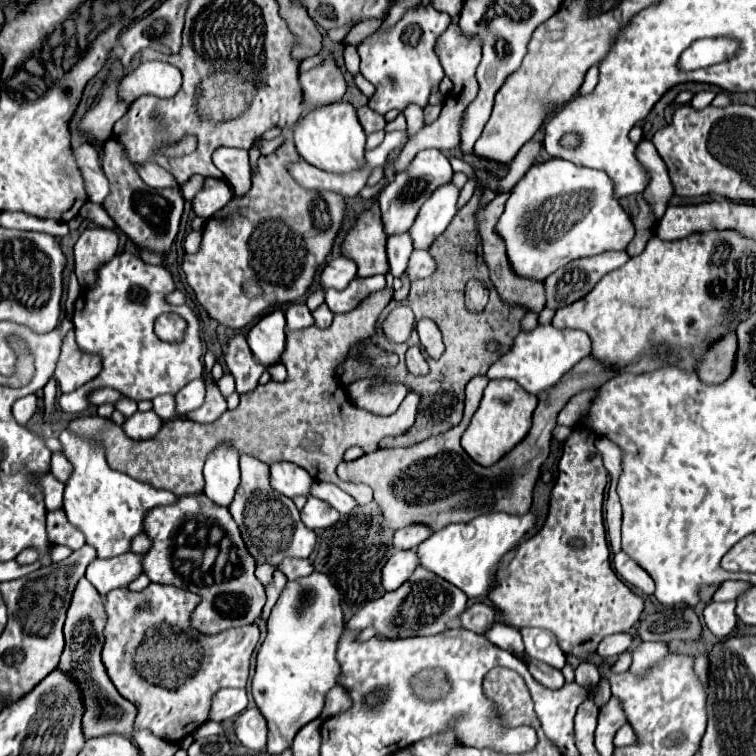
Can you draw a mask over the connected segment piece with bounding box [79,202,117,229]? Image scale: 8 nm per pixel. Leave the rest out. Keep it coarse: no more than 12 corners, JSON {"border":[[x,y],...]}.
{"border":[[87,202],[79,213],[101,227],[115,229],[100,204]]}

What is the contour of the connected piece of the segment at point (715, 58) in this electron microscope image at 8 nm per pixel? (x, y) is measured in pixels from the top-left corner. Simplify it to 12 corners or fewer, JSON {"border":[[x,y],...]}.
{"border":[[703,38],[691,44],[679,66],[707,68],[739,52],[731,38]]}

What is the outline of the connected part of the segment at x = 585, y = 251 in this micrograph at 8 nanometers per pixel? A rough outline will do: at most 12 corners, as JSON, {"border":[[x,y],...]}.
{"border":[[557,158],[515,184],[495,230],[519,276],[625,250],[603,170]]}

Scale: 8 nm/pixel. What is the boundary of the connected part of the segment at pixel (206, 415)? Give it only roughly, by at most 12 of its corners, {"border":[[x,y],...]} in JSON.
{"border":[[217,384],[207,386],[203,408],[187,418],[203,424],[215,422],[227,412],[227,402]]}

